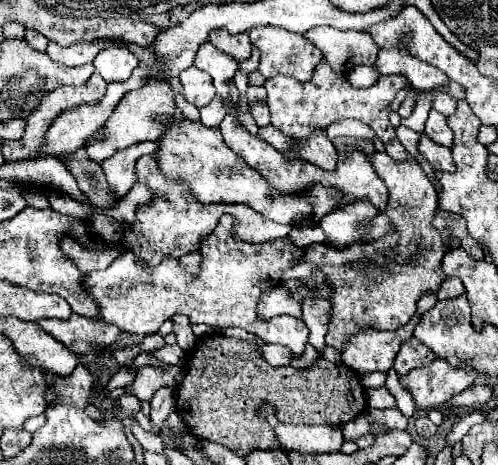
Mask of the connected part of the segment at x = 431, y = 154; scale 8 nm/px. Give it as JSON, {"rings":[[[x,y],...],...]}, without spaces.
{"rings":[[[422,135],[418,143],[419,152],[433,164],[435,170],[453,173],[456,170],[456,166],[452,158],[452,153],[447,152],[447,150],[441,150],[441,146],[433,146],[433,143],[425,135]]]}

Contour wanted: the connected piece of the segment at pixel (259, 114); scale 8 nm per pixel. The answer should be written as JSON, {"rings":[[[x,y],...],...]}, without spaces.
{"rings":[[[253,102],[249,106],[257,126],[267,126],[270,123],[270,110],[267,103]]]}

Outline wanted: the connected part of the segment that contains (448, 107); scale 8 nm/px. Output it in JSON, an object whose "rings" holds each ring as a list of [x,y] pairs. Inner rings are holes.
{"rings":[[[433,92],[433,110],[449,116],[453,114],[457,108],[457,100],[451,98],[449,94],[439,94],[439,92]]]}

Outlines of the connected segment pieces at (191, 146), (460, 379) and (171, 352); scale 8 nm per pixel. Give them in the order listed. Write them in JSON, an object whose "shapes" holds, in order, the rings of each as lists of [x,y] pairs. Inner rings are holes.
{"shapes":[[[[165,118],[165,134],[159,138],[159,152],[155,154],[163,174],[171,176],[171,178],[183,178],[183,182],[193,190],[195,198],[203,204],[209,202],[233,202],[233,204],[245,204],[249,208],[253,208],[255,212],[259,212],[265,220],[273,220],[277,224],[289,224],[289,226],[317,226],[321,222],[323,216],[331,214],[333,210],[337,210],[339,202],[345,198],[345,194],[335,188],[335,186],[323,186],[323,184],[313,184],[305,190],[293,192],[293,194],[283,194],[279,192],[267,178],[263,178],[263,174],[255,168],[251,168],[243,158],[237,158],[237,154],[223,142],[223,136],[217,128],[205,128],[199,122],[191,122],[187,118]]],[[[433,360],[427,366],[411,370],[403,376],[403,384],[411,388],[417,408],[441,408],[451,396],[471,388],[481,374],[471,368],[453,368],[447,360]]],[[[177,344],[165,346],[165,348],[161,348],[161,350],[153,352],[153,354],[155,354],[157,358],[161,358],[165,364],[181,364],[183,358],[185,358],[185,352],[183,352]]]]}

